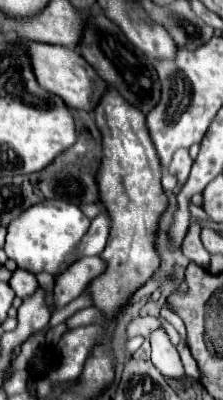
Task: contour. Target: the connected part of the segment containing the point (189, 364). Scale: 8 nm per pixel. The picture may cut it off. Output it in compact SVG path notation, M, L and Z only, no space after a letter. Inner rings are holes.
M182 335L182 341L180 341L180 345L178 345L178 353L180 353L180 357L182 357L186 375L188 375L190 379L202 381L202 373L200 373L200 369L198 369L198 363L194 361L194 357L192 357L192 353L190 353L190 349L188 349L188 345L186 345L186 341L184 341L184 335Z

